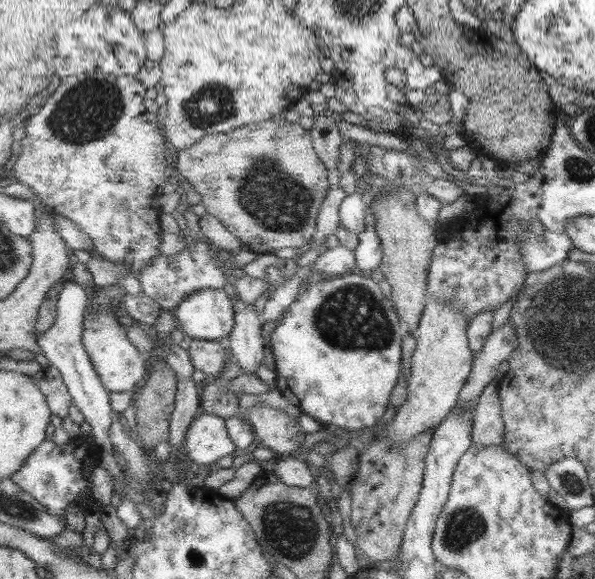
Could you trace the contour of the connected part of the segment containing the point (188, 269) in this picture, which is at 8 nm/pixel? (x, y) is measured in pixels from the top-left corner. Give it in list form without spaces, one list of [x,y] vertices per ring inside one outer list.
[[[196,237],[191,238],[187,247],[178,254],[175,255],[160,255],[156,258],[153,258],[153,262],[151,262],[148,266],[144,267],[143,273],[139,277],[141,280],[141,284],[143,286],[143,291],[153,298],[163,306],[164,309],[174,311],[178,308],[178,305],[186,298],[189,298],[191,294],[198,292],[202,289],[222,289],[226,287],[226,272],[222,270],[222,265],[220,260],[227,264],[226,262],[226,254],[215,247],[213,244],[209,243],[203,238]]]

